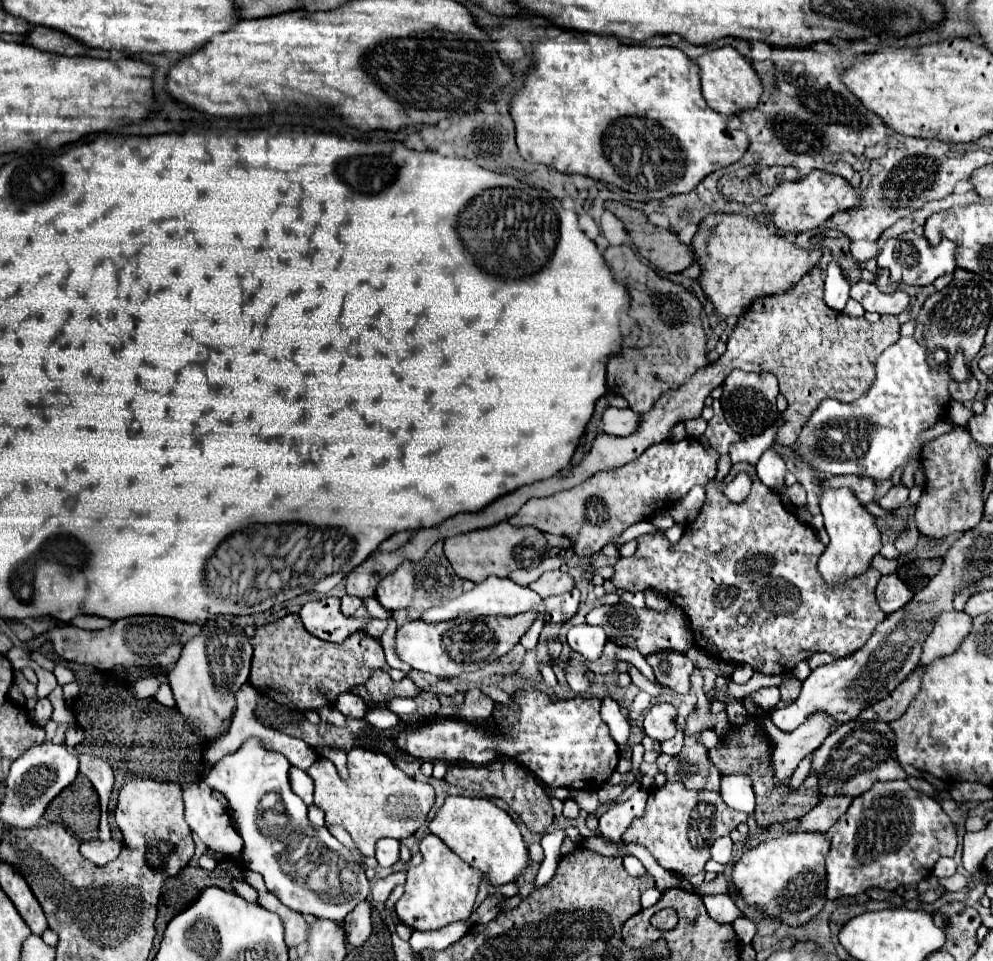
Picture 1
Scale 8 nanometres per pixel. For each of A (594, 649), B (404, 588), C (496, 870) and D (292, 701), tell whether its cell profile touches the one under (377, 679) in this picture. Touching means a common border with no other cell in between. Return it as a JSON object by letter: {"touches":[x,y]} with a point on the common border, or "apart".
{"A":"apart","B":"apart","C":"apart","D":{"touches":[375,669]}}

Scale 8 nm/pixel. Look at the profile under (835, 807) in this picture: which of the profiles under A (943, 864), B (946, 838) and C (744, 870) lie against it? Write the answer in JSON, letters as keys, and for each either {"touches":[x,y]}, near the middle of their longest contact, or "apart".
{"A":"apart","B":{"touches":[841,815]},"C":{"touches":[810,831]}}

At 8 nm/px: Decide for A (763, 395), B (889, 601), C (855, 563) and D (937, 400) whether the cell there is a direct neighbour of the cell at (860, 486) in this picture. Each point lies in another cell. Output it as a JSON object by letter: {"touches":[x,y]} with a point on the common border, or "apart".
{"A":"apart","B":"apart","C":{"touches":[848,489]},"D":{"touches":[850,474]}}

